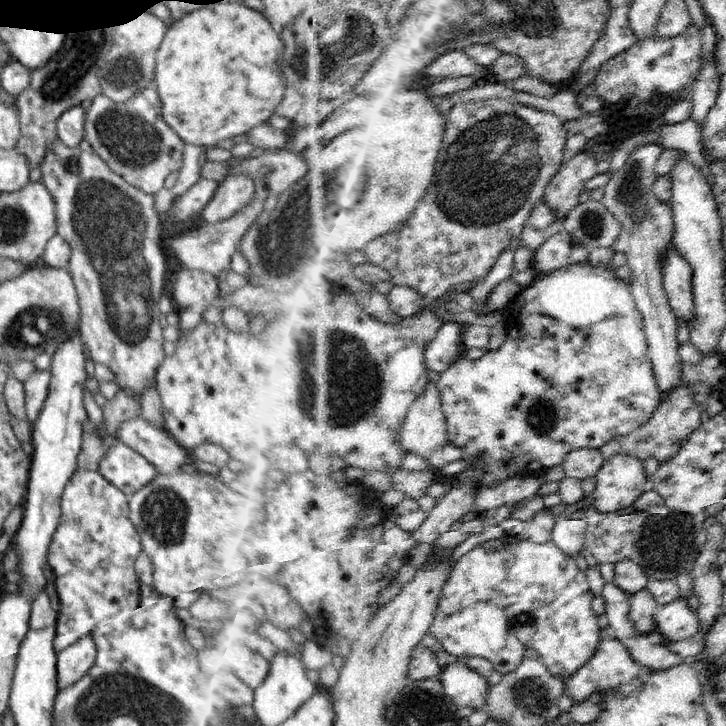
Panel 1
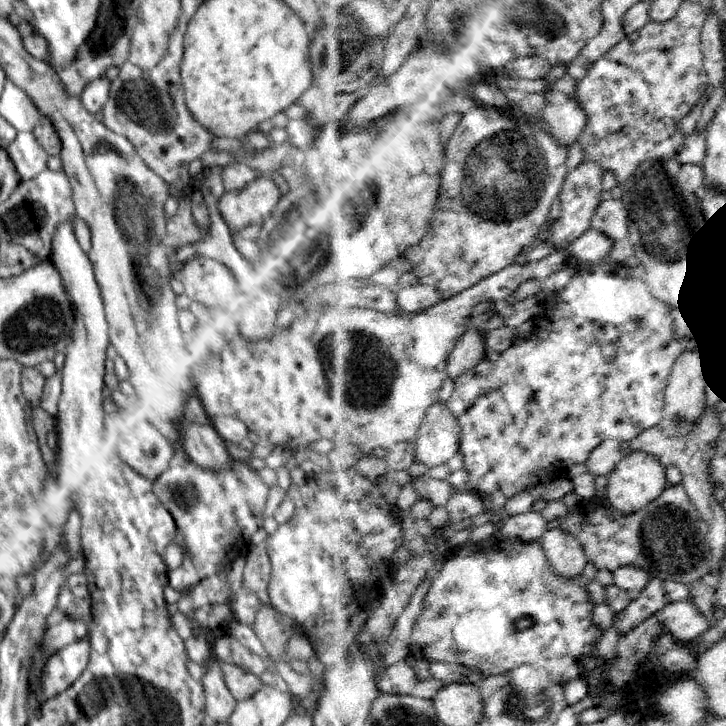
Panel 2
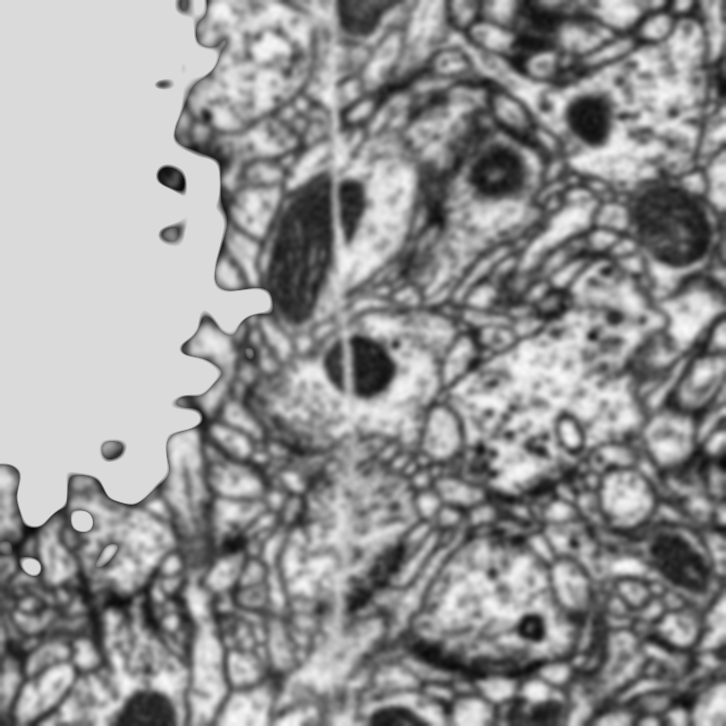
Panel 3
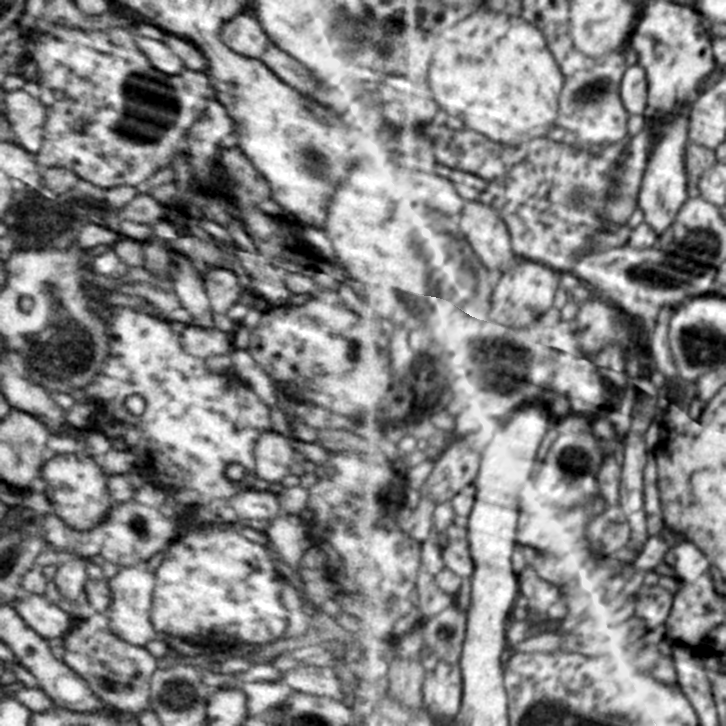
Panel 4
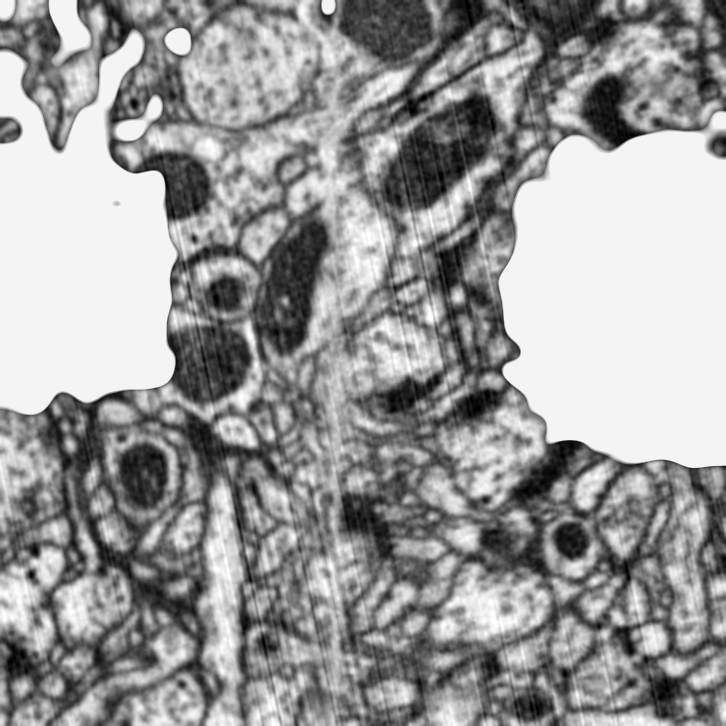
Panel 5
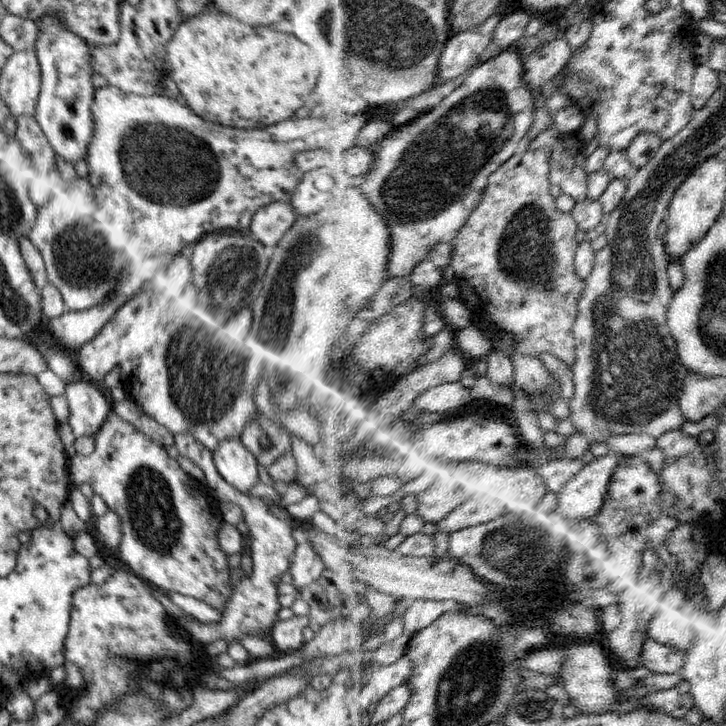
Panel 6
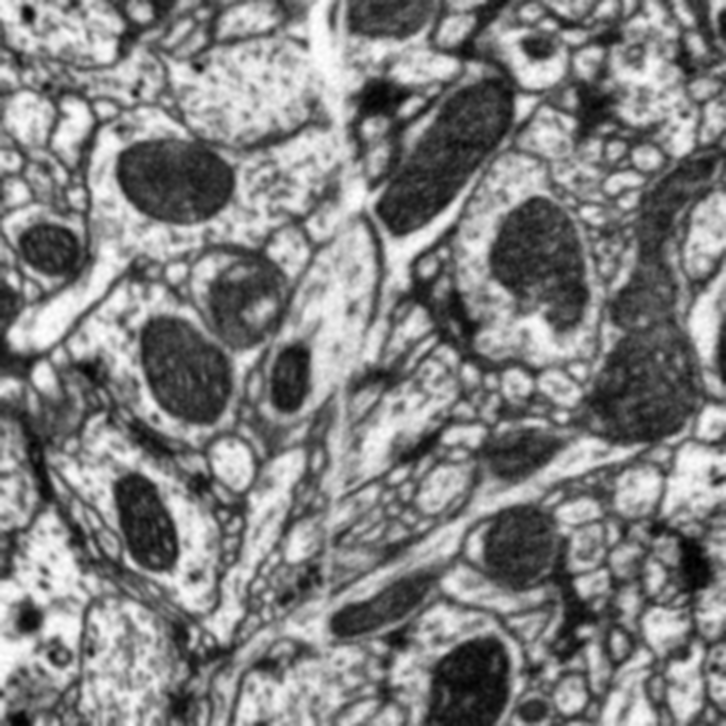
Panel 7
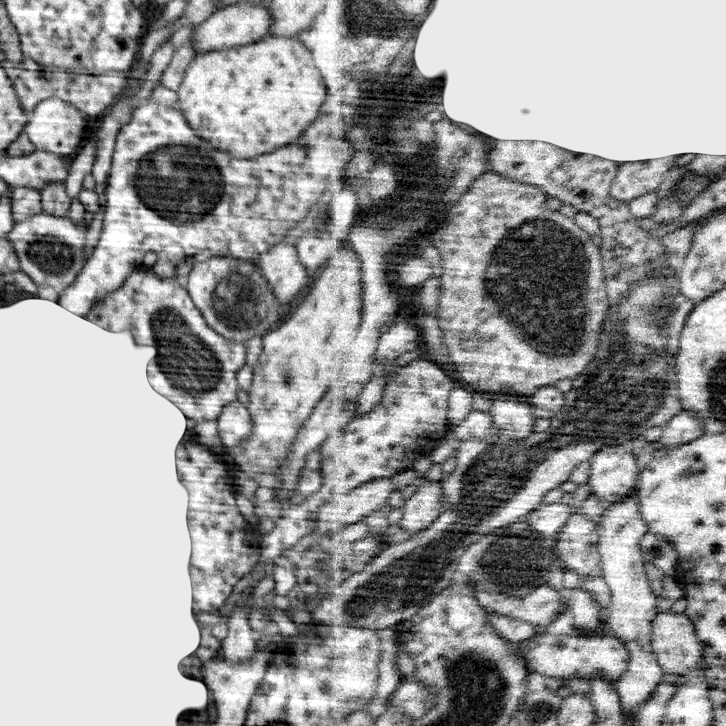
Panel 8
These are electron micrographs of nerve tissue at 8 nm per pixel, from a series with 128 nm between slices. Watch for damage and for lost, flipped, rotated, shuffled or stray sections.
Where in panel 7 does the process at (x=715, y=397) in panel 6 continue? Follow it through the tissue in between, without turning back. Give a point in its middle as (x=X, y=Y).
(x=716, y=423)

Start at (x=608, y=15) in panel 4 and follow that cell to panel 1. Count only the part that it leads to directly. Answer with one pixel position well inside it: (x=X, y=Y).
(x=129, y=68)

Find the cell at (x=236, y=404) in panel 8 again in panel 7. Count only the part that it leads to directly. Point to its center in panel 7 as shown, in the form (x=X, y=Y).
(x=232, y=463)

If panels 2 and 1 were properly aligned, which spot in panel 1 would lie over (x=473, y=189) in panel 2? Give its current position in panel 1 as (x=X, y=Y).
(x=454, y=185)

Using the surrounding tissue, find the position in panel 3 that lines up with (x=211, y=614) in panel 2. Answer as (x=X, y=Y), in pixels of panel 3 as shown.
(x=199, y=607)

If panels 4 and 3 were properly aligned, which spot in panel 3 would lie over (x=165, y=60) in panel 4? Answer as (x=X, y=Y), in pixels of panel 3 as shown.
(x=575, y=68)

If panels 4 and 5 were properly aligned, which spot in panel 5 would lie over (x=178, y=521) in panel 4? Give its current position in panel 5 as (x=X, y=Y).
(x=527, y=534)

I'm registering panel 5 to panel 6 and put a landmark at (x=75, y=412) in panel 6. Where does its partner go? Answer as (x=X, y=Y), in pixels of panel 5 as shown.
(x=64, y=404)

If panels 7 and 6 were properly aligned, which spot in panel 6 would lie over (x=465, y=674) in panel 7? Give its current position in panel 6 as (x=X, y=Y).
(x=464, y=667)

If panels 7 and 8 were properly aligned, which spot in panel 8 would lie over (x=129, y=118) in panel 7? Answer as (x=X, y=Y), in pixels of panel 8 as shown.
(x=141, y=121)

